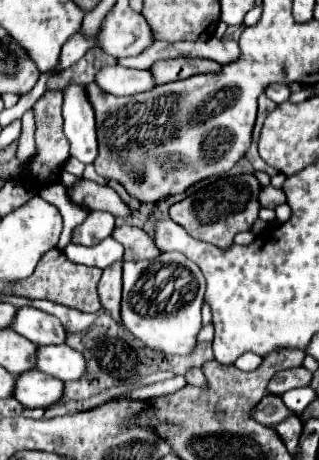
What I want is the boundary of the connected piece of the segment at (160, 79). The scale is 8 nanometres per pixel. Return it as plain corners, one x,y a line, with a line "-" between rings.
178,57
178,59
168,59
168,61
158,61
152,65
152,75
158,85
170,83
170,81
180,81
188,79
192,75
200,73
220,73
222,65
214,63
210,59
188,59
188,57

